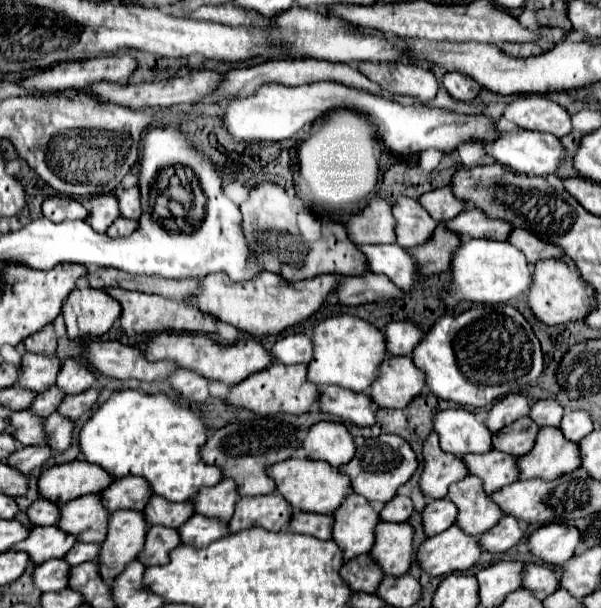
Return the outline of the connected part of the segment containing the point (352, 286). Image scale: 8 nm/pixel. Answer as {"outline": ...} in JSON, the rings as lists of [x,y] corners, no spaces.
{"outline":[[[366,273],[362,277],[340,277],[336,295],[344,305],[362,305],[378,299],[400,299],[404,291],[384,275]]]}

